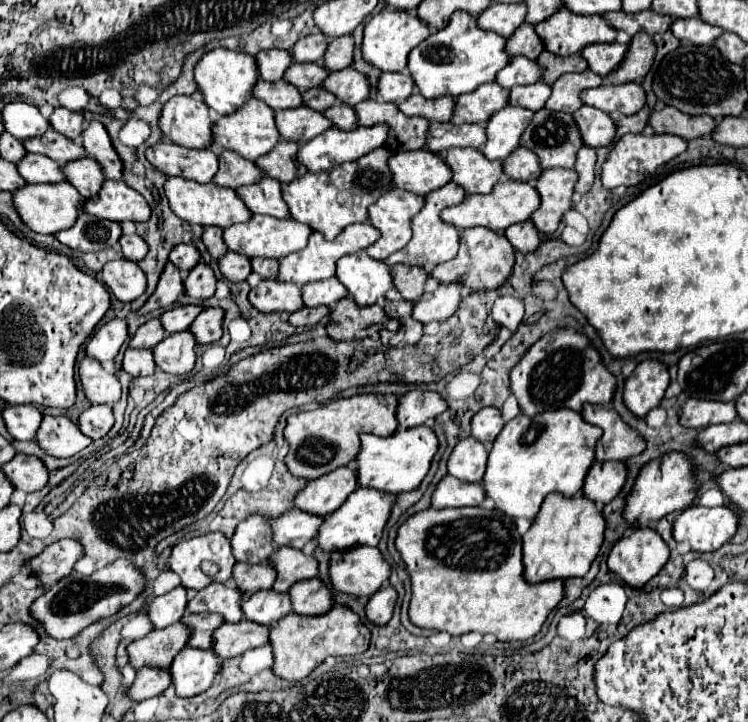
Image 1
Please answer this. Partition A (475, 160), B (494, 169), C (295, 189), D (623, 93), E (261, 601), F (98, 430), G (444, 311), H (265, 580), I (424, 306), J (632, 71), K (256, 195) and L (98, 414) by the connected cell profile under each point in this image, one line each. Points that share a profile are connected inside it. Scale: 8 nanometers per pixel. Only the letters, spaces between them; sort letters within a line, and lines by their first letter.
A B
C
D
E
F L
G I
H
J
K

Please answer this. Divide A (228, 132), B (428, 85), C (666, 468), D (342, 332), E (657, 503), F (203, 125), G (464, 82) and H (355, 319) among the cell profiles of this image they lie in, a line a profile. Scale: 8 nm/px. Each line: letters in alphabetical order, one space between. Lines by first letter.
A
B G
C E
D H
F

